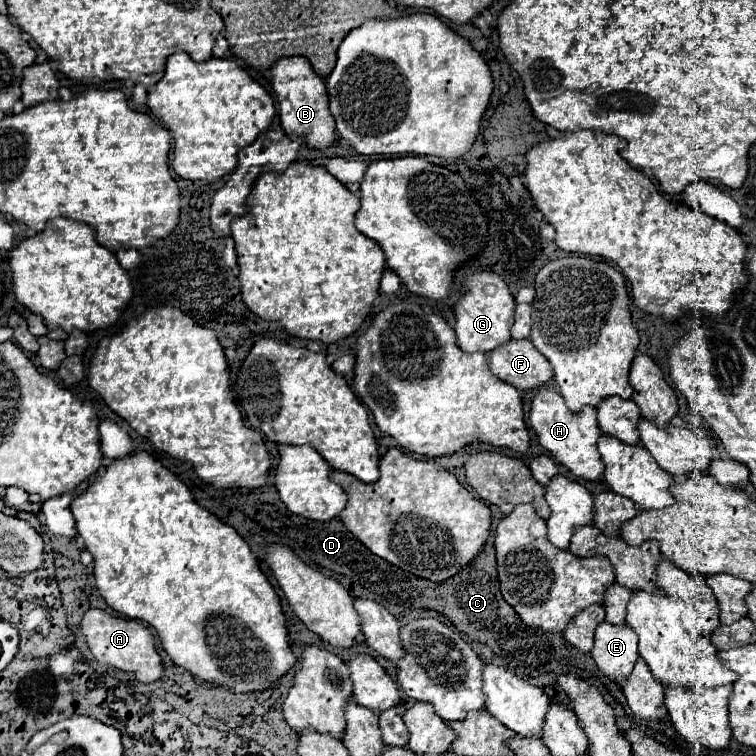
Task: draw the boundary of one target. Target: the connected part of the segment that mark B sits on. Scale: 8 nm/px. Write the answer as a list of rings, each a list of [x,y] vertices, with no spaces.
[[[285,57],[277,61],[277,65],[273,65],[271,73],[273,73],[273,89],[279,103],[279,117],[283,131],[291,139],[301,137],[311,149],[325,151],[327,147],[331,147],[337,141],[337,133],[335,133],[333,115],[329,111],[327,85],[313,71],[311,63],[305,57]]]

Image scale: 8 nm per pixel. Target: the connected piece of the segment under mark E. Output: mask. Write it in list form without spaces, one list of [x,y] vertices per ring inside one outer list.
[[[605,621],[605,623],[601,623],[601,625],[597,627],[595,647],[593,647],[593,651],[591,651],[591,657],[593,657],[593,661],[597,663],[597,669],[599,669],[605,677],[609,677],[609,679],[615,681],[615,683],[623,683],[623,681],[629,677],[629,673],[633,671],[635,661],[639,659],[639,653],[637,653],[637,635],[633,633],[633,629],[631,629],[629,625],[617,627],[617,625],[611,625],[611,623]]]

